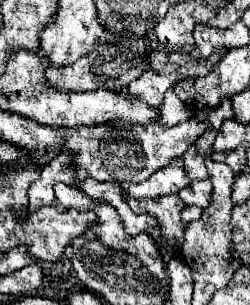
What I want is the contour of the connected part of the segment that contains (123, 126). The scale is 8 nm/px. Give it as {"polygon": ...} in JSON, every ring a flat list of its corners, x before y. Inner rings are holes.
{"polygon":[[230,100,224,102,218,110,212,110,204,122,198,122,196,118,190,118,182,124,176,124,172,128,164,128,158,122,138,124,138,122,104,122,96,126,82,126,78,130,66,132,66,146,72,150,78,150,78,162,74,162,74,168,68,166,68,158,52,158,42,170,38,180,28,190,28,210,34,212,42,206,54,204,54,190,52,186,58,182,66,182,74,186,74,178,94,178,98,182,110,182,120,188,128,188,130,184,138,184,156,170,168,166,174,158,182,156,192,142,206,130,216,128,222,124,222,120,230,118],[226,110,226,114,224,114]]}

